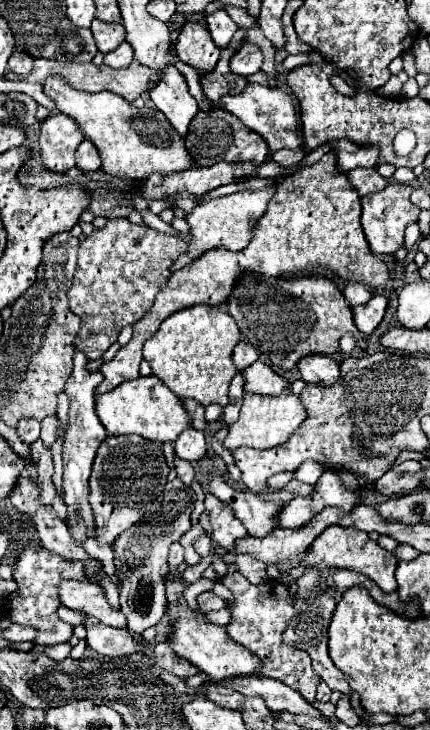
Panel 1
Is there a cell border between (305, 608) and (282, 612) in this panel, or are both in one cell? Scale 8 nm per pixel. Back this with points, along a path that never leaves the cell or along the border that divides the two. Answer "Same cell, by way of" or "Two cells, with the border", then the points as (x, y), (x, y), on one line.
Two cells, with the border (294, 597), (295, 616), (289, 621), (288, 627), (284, 630), (283, 641), (298, 650), (308, 653), (314, 672), (320, 676), (321, 681)

